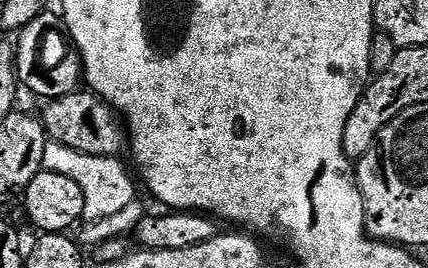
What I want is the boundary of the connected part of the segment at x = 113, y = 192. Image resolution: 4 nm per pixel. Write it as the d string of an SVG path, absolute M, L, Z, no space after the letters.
M52 140L46 141L43 152L44 169L59 172L59 176L71 176L71 180L79 184L83 191L83 219L86 223L106 220L109 216L126 212L130 209L129 205L136 200L138 183L130 167L128 165L125 167L121 161L120 157L87 156L83 152L75 152L75 148L67 148Z

